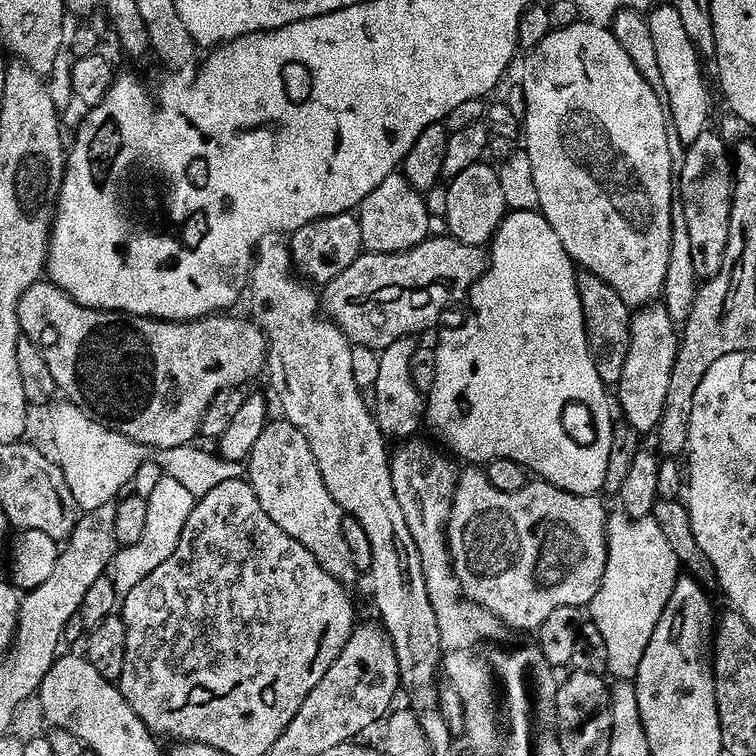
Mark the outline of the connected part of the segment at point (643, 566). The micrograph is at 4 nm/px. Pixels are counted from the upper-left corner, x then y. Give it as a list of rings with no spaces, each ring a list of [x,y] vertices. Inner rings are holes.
[[[623,510],[613,511],[609,515],[608,565],[602,578],[602,586],[590,605],[590,623],[598,626],[602,639],[606,641],[606,651],[610,657],[607,675],[613,681],[635,681],[638,666],[642,666],[642,658],[646,654],[646,646],[650,646],[650,638],[654,638],[658,622],[662,622],[662,614],[670,602],[670,594],[674,594],[674,586],[680,581],[681,575],[678,558],[670,547],[670,542],[666,542],[666,534],[662,534],[662,526],[658,526],[656,520],[631,520]]]

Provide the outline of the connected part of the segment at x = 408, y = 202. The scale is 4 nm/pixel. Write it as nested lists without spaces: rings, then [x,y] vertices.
[[[402,174],[386,178],[374,194],[361,202],[358,219],[362,226],[362,242],[369,253],[398,254],[414,250],[422,241],[429,239],[432,216],[428,213],[425,197]]]

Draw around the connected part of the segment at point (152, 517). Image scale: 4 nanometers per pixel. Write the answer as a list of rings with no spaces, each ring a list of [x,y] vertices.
[[[161,475],[159,479],[152,493],[146,496],[146,534],[142,534],[142,542],[129,548],[120,548],[116,559],[112,561],[110,577],[120,598],[128,596],[138,582],[146,582],[146,578],[150,578],[150,574],[154,574],[154,570],[158,570],[158,566],[162,566],[162,562],[166,562],[170,554],[178,550],[178,542],[182,542],[182,530],[186,530],[186,522],[190,522],[190,514],[196,508],[197,497],[192,496],[182,482],[166,475]]]

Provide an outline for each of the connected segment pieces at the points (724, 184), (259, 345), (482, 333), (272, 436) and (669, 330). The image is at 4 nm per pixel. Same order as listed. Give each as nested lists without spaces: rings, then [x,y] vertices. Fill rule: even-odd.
[[[709,130],[698,142],[687,145],[684,162],[678,168],[678,204],[686,210],[690,226],[690,247],[694,249],[694,270],[701,281],[713,280],[722,270],[726,242],[730,238],[730,214],[734,187],[734,160],[730,148],[715,130]]]
[[[41,282],[22,294],[18,318],[21,333],[29,336],[34,346],[42,350],[42,358],[46,358],[56,387],[67,403],[78,406],[102,426],[113,428],[149,450],[157,448],[161,453],[192,444],[200,436],[200,427],[206,418],[206,410],[210,410],[210,402],[214,402],[220,392],[231,388],[243,389],[243,384],[263,377],[268,366],[268,337],[264,329],[251,319],[235,320],[232,314],[173,322],[128,316],[125,312],[99,312],[97,308],[83,308],[55,284]],[[148,348],[152,351],[152,364],[156,367],[156,389],[149,404]]]
[[[509,211],[500,223],[495,238],[492,239],[489,266],[483,278],[472,287],[472,291],[466,297],[467,303],[472,303],[468,317],[465,318],[464,324],[458,325],[457,328],[446,329],[440,336],[440,344],[435,345],[438,379],[434,381],[434,390],[426,393],[426,424],[427,427],[432,427],[433,434],[441,440],[439,443],[457,461],[468,460],[464,462],[472,466],[487,466],[492,460],[518,462],[523,468],[527,468],[533,477],[539,478],[545,484],[553,484],[570,494],[594,496],[604,492],[606,466],[610,466],[610,442],[614,419],[612,420],[612,408],[608,405],[609,389],[602,382],[602,378],[598,378],[598,370],[590,354],[582,298],[578,294],[577,275],[577,265],[573,264],[570,254],[566,254],[562,238],[554,234],[554,226],[550,226],[550,222],[546,222],[546,218],[540,215],[539,211]]]
[[[273,419],[266,430],[262,430],[262,438],[258,438],[246,461],[246,479],[252,485],[258,502],[262,502],[262,510],[270,514],[274,526],[286,530],[294,542],[302,542],[302,546],[314,554],[322,570],[341,584],[352,586],[358,579],[358,573],[342,534],[346,514],[338,502],[334,502],[334,494],[326,490],[322,470],[318,470],[314,450],[310,450],[310,442],[306,442],[306,434],[302,434],[302,430],[288,420]]]
[[[653,302],[637,311],[632,318],[632,345],[626,358],[626,370],[618,385],[620,408],[628,427],[636,432],[655,433],[662,422],[662,410],[666,410],[666,393],[670,391],[670,374],[674,374],[674,362],[678,358],[681,333],[670,318],[663,303]]]

